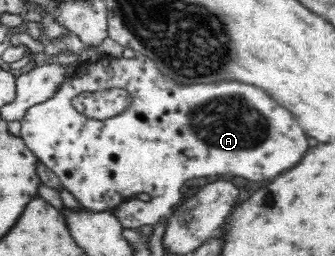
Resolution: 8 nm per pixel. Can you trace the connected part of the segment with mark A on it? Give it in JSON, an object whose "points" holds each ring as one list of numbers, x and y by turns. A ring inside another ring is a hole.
{"points":[[139,54,130,59,105,55,92,64,79,63,75,72,76,76,69,74,53,98,26,111,20,120,20,138,85,209,94,212,115,209,138,192,161,196,195,177,234,175,255,182,275,179,297,166,309,150,308,137,291,112,253,85,237,81,177,84,161,74,151,59],[112,88,127,90,131,94,131,104,114,118,85,118,72,105,73,97,82,92]]}

